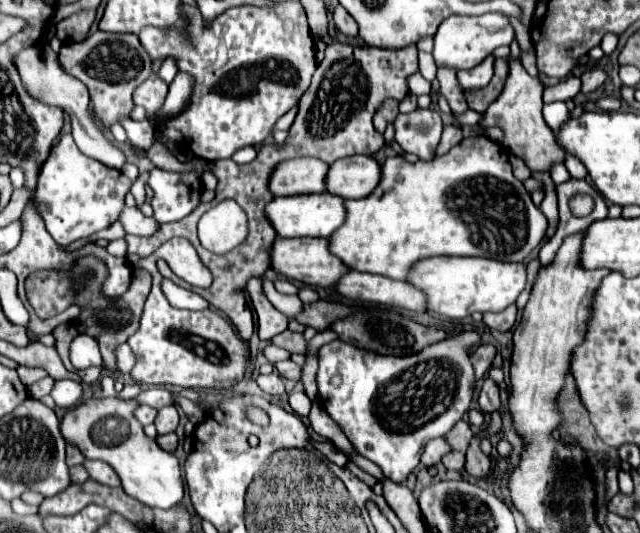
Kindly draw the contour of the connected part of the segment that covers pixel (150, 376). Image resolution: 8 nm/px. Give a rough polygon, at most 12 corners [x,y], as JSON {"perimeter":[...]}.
{"perimeter":[[156,252],[132,380],[230,388],[248,346],[216,308],[172,308]]}

